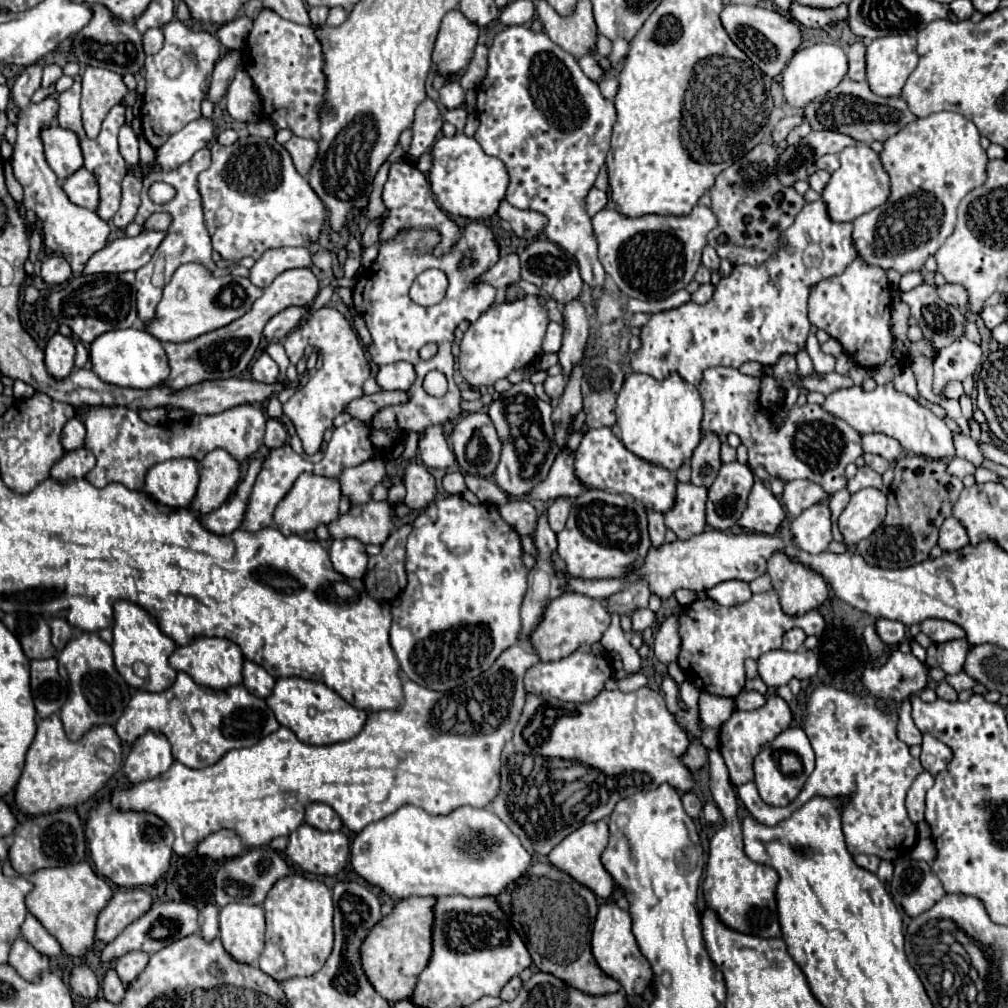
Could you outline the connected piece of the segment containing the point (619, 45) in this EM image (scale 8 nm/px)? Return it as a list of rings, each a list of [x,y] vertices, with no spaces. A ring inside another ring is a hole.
[[[616,39],[612,55],[608,57],[610,63],[612,63],[612,67],[618,67],[618,61],[622,61],[626,57],[626,53],[628,53],[628,43],[624,39]]]

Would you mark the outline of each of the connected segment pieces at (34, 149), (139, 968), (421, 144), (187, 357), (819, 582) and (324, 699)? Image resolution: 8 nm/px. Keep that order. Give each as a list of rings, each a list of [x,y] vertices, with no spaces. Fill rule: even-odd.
[[[30,65],[16,77],[16,83],[12,87],[12,99],[18,107],[18,127],[16,127],[18,139],[16,139],[14,155],[12,155],[14,177],[18,179],[18,183],[24,189],[24,207],[28,211],[36,213],[36,217],[42,223],[44,245],[48,249],[52,249],[54,253],[62,255],[70,263],[74,275],[80,275],[84,271],[88,259],[106,247],[108,235],[110,235],[110,225],[106,221],[102,221],[94,211],[70,203],[68,195],[62,191],[62,187],[58,183],[58,177],[54,175],[54,171],[48,167],[48,163],[44,159],[40,131],[42,131],[42,127],[50,125],[54,121],[58,103],[56,103],[56,99],[48,99],[38,105],[30,103],[30,97],[40,87],[40,79],[42,79],[42,67]]]
[[[130,951],[122,959],[116,961],[114,969],[116,969],[118,977],[122,979],[122,983],[130,985],[146,969],[146,963],[148,963],[148,955],[144,951]]]
[[[432,99],[422,101],[416,111],[416,119],[412,123],[414,139],[408,149],[408,155],[418,159],[424,151],[428,151],[434,145],[438,133],[442,131],[442,123],[444,123],[444,119],[442,119],[436,103]]]
[[[298,267],[298,269],[288,269],[282,275],[274,279],[270,287],[264,289],[264,295],[254,303],[254,307],[240,319],[232,321],[226,327],[220,327],[216,331],[204,333],[192,341],[184,343],[162,343],[166,355],[168,355],[168,367],[170,375],[164,381],[166,387],[170,389],[186,389],[202,381],[210,379],[228,379],[228,377],[238,377],[248,363],[254,359],[256,349],[262,339],[264,325],[282,309],[290,305],[300,305],[308,307],[318,295],[318,277],[312,273],[308,267]]]
[[[776,551],[768,559],[768,575],[786,615],[804,615],[820,607],[828,597],[824,577],[812,567],[788,557],[784,551]]]
[[[300,677],[278,679],[266,703],[274,711],[274,717],[280,725],[290,727],[290,731],[294,731],[296,737],[302,739],[302,743],[310,745],[330,745],[342,739],[352,739],[354,735],[358,735],[358,731],[362,731],[370,715],[370,711],[356,709],[354,705],[346,703],[336,691],[328,689],[324,683],[306,681]]]

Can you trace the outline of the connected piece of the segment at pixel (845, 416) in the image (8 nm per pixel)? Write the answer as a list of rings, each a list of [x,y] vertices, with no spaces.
[[[894,383],[878,385],[874,391],[864,391],[860,385],[852,385],[846,389],[836,389],[834,393],[826,395],[826,401],[822,403],[822,409],[830,415],[846,421],[852,429],[856,429],[860,435],[864,433],[884,433],[900,441],[900,445],[916,455],[932,457],[932,459],[948,459],[954,457],[954,443],[952,443],[952,431],[948,425],[936,417],[932,411],[922,407],[916,399],[910,395],[896,391]]]

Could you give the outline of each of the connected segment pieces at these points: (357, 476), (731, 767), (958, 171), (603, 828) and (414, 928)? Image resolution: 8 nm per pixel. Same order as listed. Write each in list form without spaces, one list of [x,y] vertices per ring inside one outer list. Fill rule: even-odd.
[[[382,459],[366,461],[362,467],[352,467],[342,471],[340,487],[342,495],[350,501],[350,505],[362,505],[372,501],[372,491],[378,483],[388,477],[386,463]]]
[[[770,691],[768,701],[764,707],[754,711],[740,711],[736,709],[732,717],[720,727],[720,753],[726,761],[726,767],[730,771],[730,781],[734,787],[740,787],[748,781],[754,781],[754,757],[770,743],[774,741],[782,731],[786,731],[792,723],[790,707],[784,699],[780,699],[774,691]]]
[[[934,113],[916,119],[898,131],[898,135],[890,137],[884,143],[880,159],[892,181],[890,199],[882,207],[854,219],[854,247],[866,263],[886,271],[920,271],[926,259],[934,255],[952,233],[962,197],[986,181],[988,157],[980,145],[980,133],[974,123],[958,113]]]
[[[602,819],[602,821],[596,821],[596,823],[582,825],[580,829],[570,833],[566,839],[562,839],[562,843],[558,843],[558,847],[554,847],[554,851],[550,851],[548,859],[550,859],[552,865],[556,865],[558,869],[572,875],[578,883],[590,887],[598,897],[610,899],[614,889],[616,889],[616,883],[600,861],[600,857],[606,849],[606,843],[608,843],[608,823]]]
[[[410,897],[396,903],[388,917],[370,931],[366,943],[362,943],[362,967],[370,975],[374,989],[390,1003],[408,999],[414,993],[418,975],[426,969],[432,957],[432,923],[434,923],[434,897]]]

